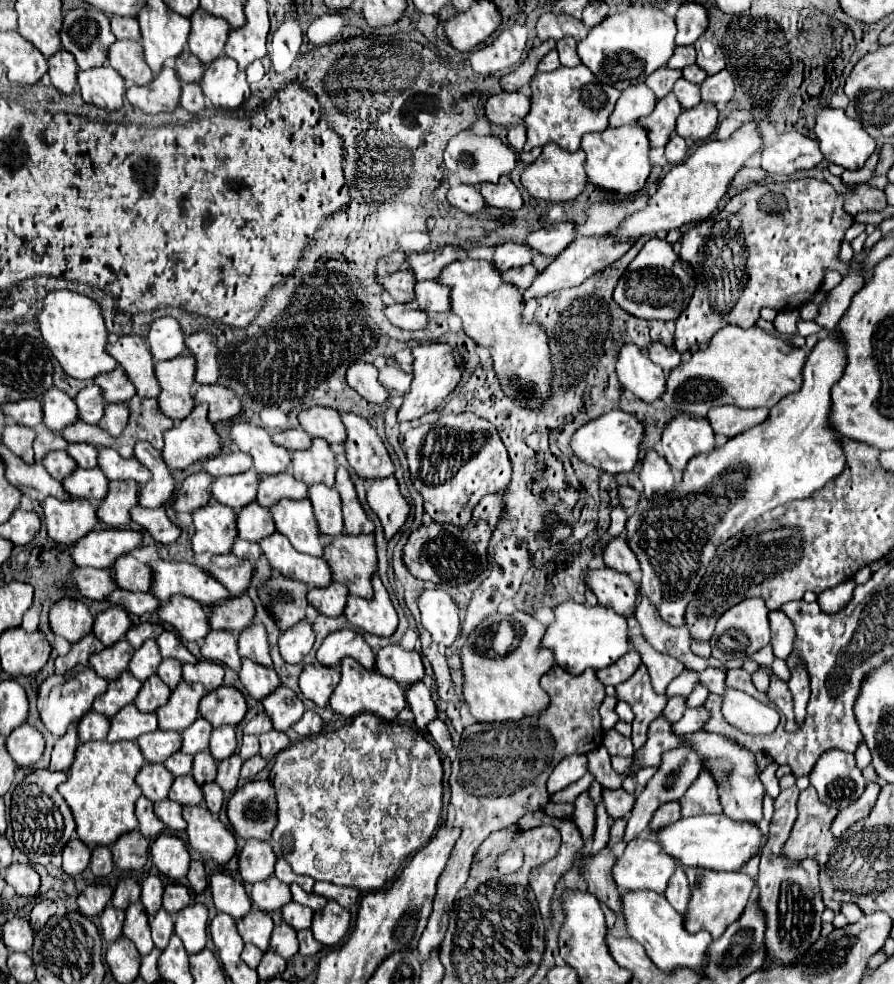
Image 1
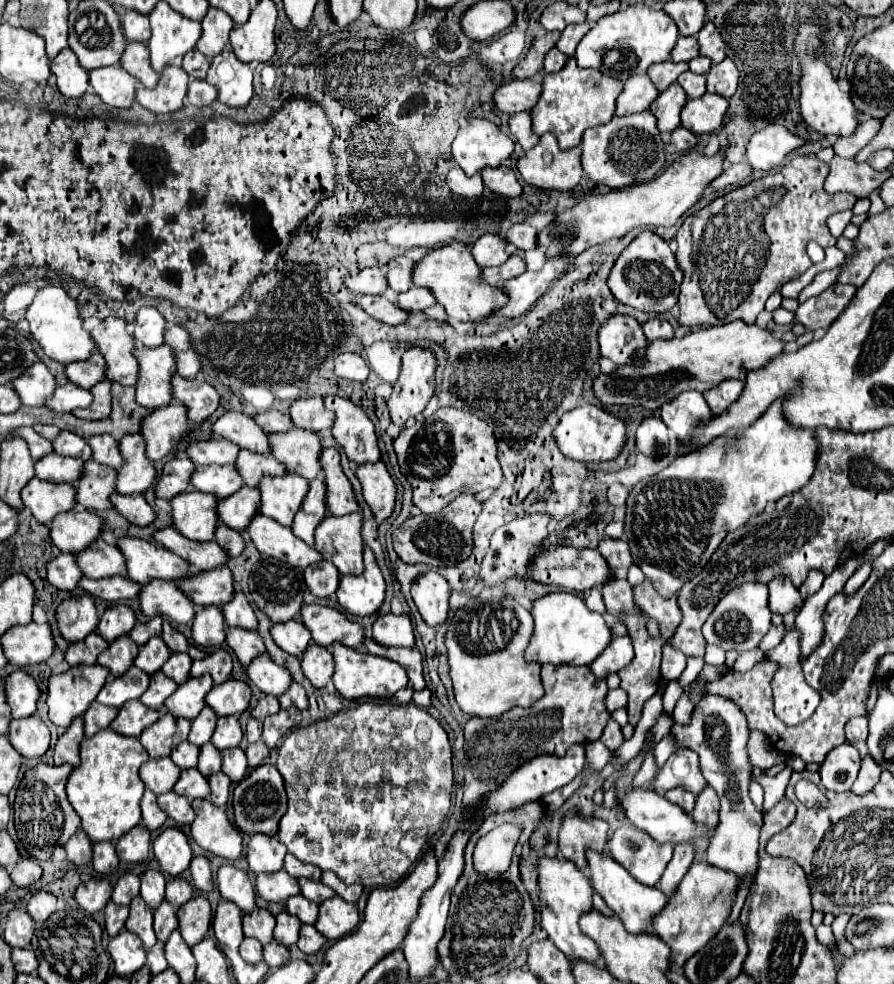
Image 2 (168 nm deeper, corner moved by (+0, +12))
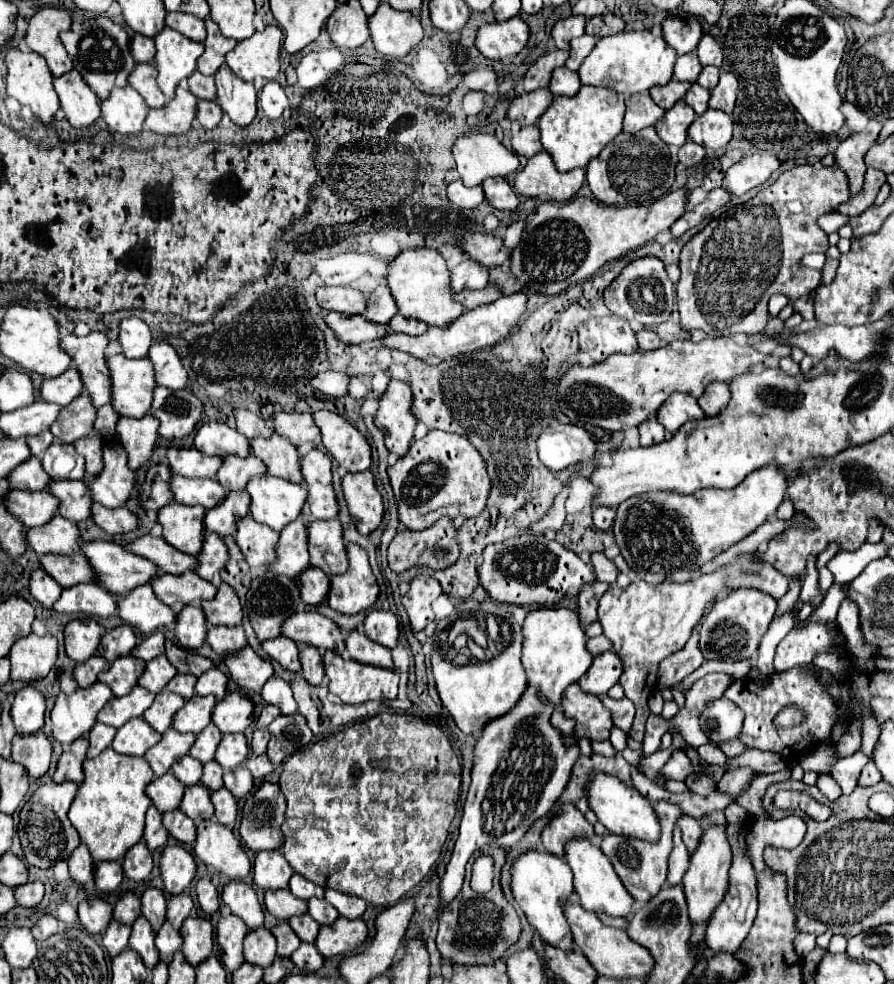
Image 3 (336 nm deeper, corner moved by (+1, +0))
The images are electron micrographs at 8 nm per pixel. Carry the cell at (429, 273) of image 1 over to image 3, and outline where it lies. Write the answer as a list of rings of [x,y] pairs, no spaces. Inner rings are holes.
[[[386,284],[378,286],[372,296],[368,298],[368,308],[366,308],[366,318],[376,322],[376,324],[388,324],[390,318],[398,312],[396,300],[390,294],[390,288]]]

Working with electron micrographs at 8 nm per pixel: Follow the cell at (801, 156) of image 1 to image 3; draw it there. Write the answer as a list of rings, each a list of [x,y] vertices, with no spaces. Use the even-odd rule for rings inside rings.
[[[756,150],[736,162],[724,176],[724,188],[732,196],[742,196],[744,192],[764,186],[774,170],[778,170],[782,160],[770,150]]]

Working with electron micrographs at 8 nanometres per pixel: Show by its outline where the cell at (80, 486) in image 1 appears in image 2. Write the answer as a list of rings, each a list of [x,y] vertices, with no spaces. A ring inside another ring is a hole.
[[[47,454],[35,462],[35,476],[47,482],[75,482],[75,480],[53,480],[53,478],[79,478],[81,474],[83,474],[83,462],[75,458]]]

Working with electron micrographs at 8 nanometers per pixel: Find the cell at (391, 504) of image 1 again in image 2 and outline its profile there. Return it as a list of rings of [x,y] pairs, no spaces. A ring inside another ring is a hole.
[[[383,462],[359,464],[355,470],[355,476],[361,482],[365,502],[369,504],[377,524],[381,524],[393,512],[395,496],[397,496],[395,482],[391,480]]]

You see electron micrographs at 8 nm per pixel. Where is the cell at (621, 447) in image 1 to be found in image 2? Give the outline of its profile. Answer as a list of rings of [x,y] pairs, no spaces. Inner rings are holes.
[[[581,402],[571,412],[565,412],[559,418],[557,426],[553,428],[553,440],[555,440],[557,448],[561,450],[561,454],[571,460],[605,462],[605,460],[613,460],[621,454],[621,448],[625,444],[625,422],[599,406]]]

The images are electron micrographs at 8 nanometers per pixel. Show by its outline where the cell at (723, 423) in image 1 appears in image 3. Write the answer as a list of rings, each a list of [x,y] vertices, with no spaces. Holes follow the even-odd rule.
[[[714,382],[714,386],[706,388],[706,394],[702,394],[702,398],[698,400],[700,408],[706,412],[706,416],[716,416],[722,408],[726,408],[726,404],[730,402],[730,388],[728,384],[722,382]]]

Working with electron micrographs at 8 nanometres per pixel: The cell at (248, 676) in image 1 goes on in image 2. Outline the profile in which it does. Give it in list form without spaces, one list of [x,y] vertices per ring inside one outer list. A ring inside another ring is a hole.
[[[227,628],[225,630],[225,642],[235,652],[239,662],[247,666],[255,656],[265,652],[265,644],[259,638],[255,630],[239,630],[239,628]]]

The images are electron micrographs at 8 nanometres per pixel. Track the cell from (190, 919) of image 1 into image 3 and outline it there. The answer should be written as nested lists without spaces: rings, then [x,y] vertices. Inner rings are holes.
[[[190,916],[180,928],[184,938],[182,952],[192,966],[198,966],[212,954],[212,924],[202,916]]]

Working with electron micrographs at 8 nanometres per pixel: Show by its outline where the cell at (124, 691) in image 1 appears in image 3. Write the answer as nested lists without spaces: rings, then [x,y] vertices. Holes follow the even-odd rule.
[[[134,686],[130,690],[130,694],[126,694],[126,696],[110,698],[106,702],[106,706],[98,712],[98,722],[120,728],[130,718],[142,716],[148,710],[148,706],[152,704],[152,700],[154,700],[152,692],[148,692],[148,690],[140,688],[140,686]]]

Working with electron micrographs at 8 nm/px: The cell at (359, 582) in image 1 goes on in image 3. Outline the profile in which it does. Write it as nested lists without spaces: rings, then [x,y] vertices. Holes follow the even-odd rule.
[[[312,520],[308,526],[310,564],[324,570],[328,576],[348,570],[344,530],[338,520]]]

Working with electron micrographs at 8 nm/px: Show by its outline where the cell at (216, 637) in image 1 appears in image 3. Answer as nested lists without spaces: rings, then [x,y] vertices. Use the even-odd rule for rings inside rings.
[[[184,606],[176,624],[176,638],[180,640],[180,646],[186,650],[196,650],[206,642],[206,634],[208,624],[202,606]]]

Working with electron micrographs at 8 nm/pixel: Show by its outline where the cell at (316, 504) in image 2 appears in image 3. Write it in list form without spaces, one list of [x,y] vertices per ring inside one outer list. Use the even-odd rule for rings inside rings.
[[[300,514],[290,526],[286,526],[286,530],[280,532],[276,554],[276,562],[268,568],[274,574],[286,574],[294,578],[304,572],[306,566],[310,566],[304,514]]]

